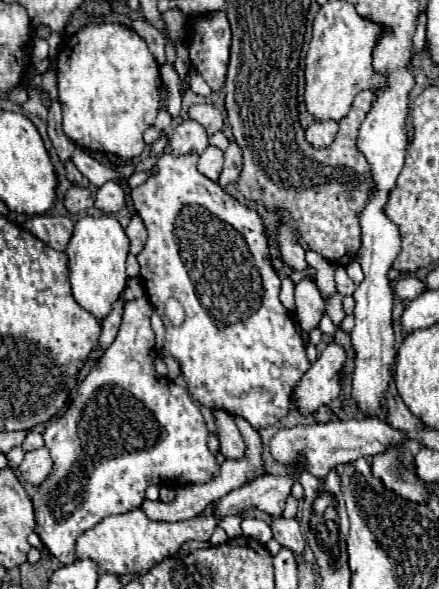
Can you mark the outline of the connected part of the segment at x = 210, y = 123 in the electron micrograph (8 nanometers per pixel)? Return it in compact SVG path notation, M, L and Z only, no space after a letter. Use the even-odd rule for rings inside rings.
M197 103L197 105L191 105L189 107L189 117L197 123L201 123L209 135L221 131L223 127L223 115L219 109L215 109L213 105L209 103Z

